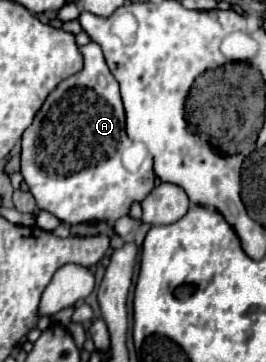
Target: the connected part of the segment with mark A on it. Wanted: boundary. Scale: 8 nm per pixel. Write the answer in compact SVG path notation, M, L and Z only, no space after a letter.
M97 43L79 47L83 69L63 79L45 99L21 141L21 175L39 209L53 213L61 223L85 221L113 223L129 213L131 203L145 199L153 189L153 161L147 159L137 173L123 167L119 149L131 145L125 133L125 111L119 83L111 75Z

